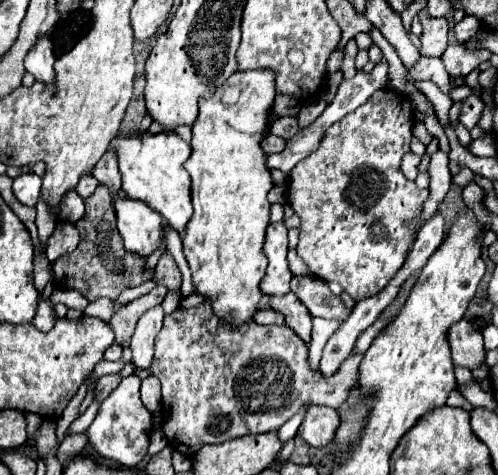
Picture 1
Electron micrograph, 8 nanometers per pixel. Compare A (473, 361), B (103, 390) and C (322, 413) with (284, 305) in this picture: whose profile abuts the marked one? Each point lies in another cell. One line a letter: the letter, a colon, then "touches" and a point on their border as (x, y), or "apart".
A: apart
B: apart
C: apart

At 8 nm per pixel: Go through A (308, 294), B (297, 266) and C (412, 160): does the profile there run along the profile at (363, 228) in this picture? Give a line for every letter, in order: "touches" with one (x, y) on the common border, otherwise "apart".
A: touches (319, 277)
B: touches (303, 261)
C: touches (401, 168)

